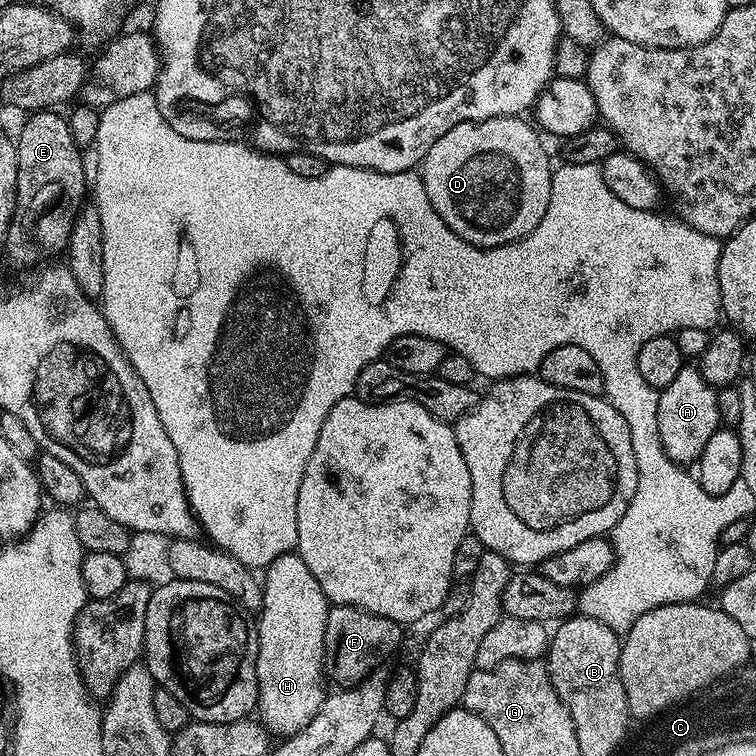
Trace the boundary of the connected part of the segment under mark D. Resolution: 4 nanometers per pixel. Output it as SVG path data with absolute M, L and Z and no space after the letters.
M520 116L462 122L446 130L446 134L442 134L424 155L422 175L426 194L442 222L466 242L477 244L479 248L512 244L542 222L542 214L546 214L546 206L550 206L554 164L548 161L548 152L540 141L541 133L529 124Z

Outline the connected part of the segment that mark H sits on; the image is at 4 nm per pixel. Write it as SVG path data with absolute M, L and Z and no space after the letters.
M295 551L285 556L274 558L269 568L263 569L262 587L264 604L258 613L256 633L258 634L258 662L256 677L258 678L258 698L256 712L258 719L269 733L276 738L287 738L298 734L318 714L326 695L326 673L324 671L324 635L326 634L326 618L330 602L324 597L322 586L318 586L318 578L310 574L306 562Z

